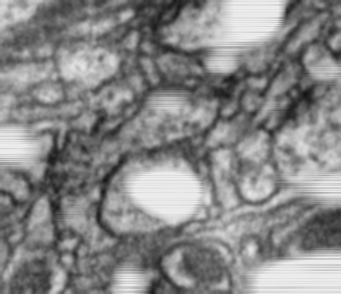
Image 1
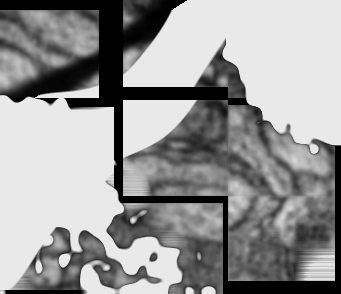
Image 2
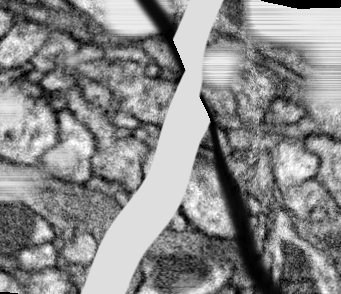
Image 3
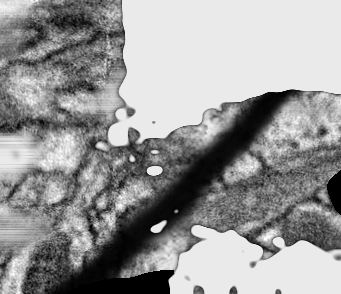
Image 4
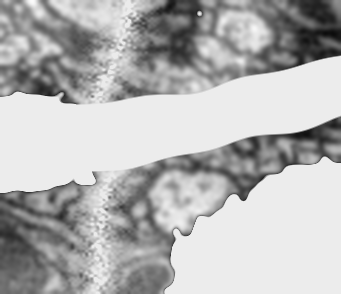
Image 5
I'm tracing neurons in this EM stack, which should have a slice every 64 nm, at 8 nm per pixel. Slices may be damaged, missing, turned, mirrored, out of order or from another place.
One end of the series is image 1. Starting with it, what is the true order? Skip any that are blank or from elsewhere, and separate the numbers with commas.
1, 5, 3, 4, 2

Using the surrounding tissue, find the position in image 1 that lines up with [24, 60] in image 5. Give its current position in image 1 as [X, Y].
[306, 76]

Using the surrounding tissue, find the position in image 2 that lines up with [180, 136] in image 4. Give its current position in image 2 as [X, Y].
[202, 124]

